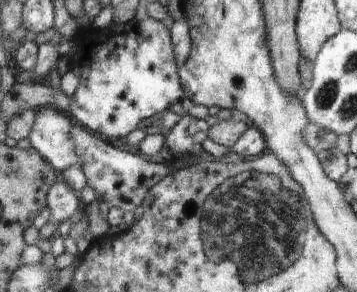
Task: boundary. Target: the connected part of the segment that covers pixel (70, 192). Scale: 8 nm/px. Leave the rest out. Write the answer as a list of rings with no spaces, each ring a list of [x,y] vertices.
[[[60,178],[50,193],[50,207],[53,212],[50,221],[56,228],[78,213],[78,205],[80,205],[78,200],[80,200],[79,193],[74,191],[64,179]]]

